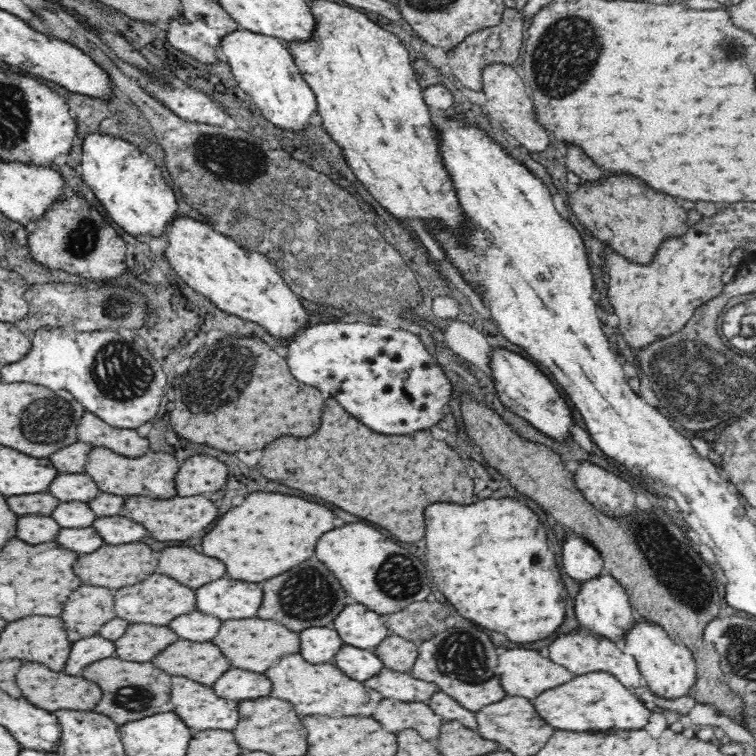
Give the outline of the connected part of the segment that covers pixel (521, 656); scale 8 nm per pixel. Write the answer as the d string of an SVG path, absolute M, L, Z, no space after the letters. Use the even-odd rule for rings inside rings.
M514 648L500 654L496 674L504 684L507 696L523 696L530 700L544 690L556 688L574 678L564 666L524 648Z

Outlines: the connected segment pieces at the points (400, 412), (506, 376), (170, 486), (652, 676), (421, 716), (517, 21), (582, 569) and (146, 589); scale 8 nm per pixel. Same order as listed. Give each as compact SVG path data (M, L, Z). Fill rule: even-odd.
M344 320L320 322L314 326L306 327L294 336L287 345L287 350L288 355L285 359L287 360L290 372L292 372L296 379L310 387L319 388L326 399L328 397L336 399L344 407L344 410L348 411L348 414L354 416L354 418L368 426L368 428L380 432L380 434L412 434L419 430L430 430L439 420L442 420L446 411L449 410L448 401L450 400L452 385L441 368L442 362L438 362L428 353L424 343L422 343L422 339L420 340L418 336L407 330L393 329L375 324L346 323Z
M491 347L489 360L491 376L501 402L512 412L525 418L541 433L557 440L568 442L571 426L575 423L566 399L531 361L503 347Z
M94 448L88 456L86 464L86 474L94 478L98 488L108 494L118 494L118 496L152 496L152 498L172 498L176 496L176 472L180 464L174 456L166 452L152 452L140 458L126 458L118 456L108 448Z
M634 614L634 624L625 632L621 647L638 663L647 687L656 696L675 699L689 694L696 682L697 668L692 651L674 643L662 626Z
M400 700L380 702L374 712L374 718L382 724L384 730L398 732L402 728L416 728L426 738L436 738L444 722L426 704L422 702L404 704Z
M506 10L501 19L501 23L497 26L476 32L467 36L462 42L447 53L445 67L456 77L456 80L468 88L468 90L482 90L482 68L494 62L502 62L512 65L522 50L522 42L524 36L523 17L516 10Z
M568 532L562 541L562 566L579 584L603 574L603 558L584 537Z
M152 574L148 580L116 589L114 592L114 608L116 614L132 624L154 624L154 626L166 626L176 616L182 616L186 612L192 612L196 608L196 596L190 588L182 586L180 582L164 576L164 574Z

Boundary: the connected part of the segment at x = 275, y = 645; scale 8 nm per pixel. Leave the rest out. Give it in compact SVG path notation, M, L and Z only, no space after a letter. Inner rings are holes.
M260 618L224 622L218 636L212 640L212 644L216 644L224 652L224 656L230 660L232 666L242 670L252 670L252 672L266 672L268 666L276 664L280 656L300 652L300 638L296 632L288 630L278 622L260 620Z

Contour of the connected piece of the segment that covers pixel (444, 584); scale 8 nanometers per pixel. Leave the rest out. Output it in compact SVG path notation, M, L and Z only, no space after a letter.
M514 496L488 497L470 506L460 504L430 504L426 516L426 558L430 574L440 592L456 606L456 610L494 632L502 632L512 642L536 642L548 638L566 616L566 588L560 580L556 556L546 546L546 530L539 517Z

